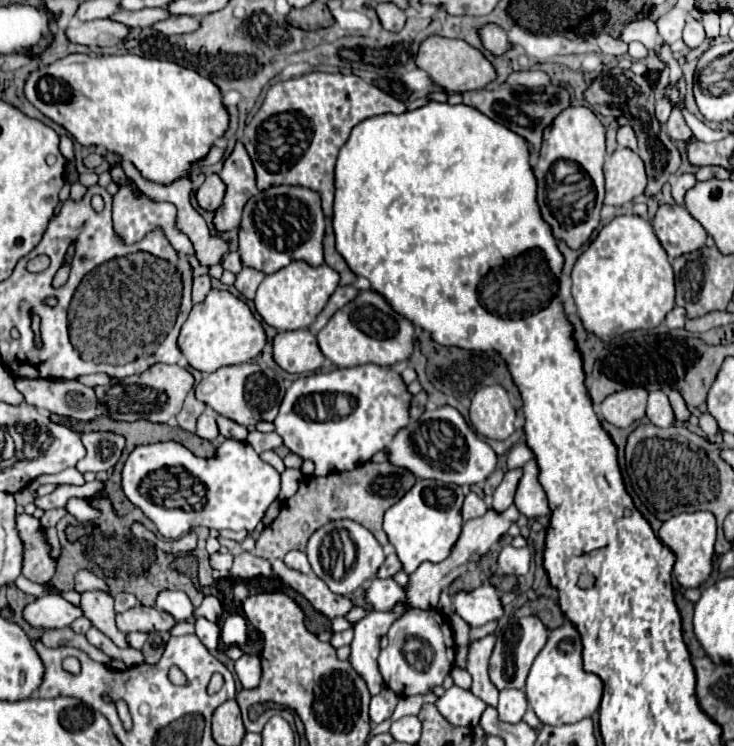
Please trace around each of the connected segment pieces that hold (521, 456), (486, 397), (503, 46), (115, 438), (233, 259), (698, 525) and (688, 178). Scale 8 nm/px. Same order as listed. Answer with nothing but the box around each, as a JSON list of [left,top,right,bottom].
[[507,442,533,470],[469,388,515,440],[479,24,509,54],[77,432,125,472],[221,252,243,274],[657,512,717,588],[673,174,695,204]]

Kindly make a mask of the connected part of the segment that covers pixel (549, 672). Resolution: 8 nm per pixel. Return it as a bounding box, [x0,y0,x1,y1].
[525,622,603,726]

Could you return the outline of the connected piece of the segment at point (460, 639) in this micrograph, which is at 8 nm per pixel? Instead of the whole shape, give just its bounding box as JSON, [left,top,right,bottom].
[449,614,469,646]

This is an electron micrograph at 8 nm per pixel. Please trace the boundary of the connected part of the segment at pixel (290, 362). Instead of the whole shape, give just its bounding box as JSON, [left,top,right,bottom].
[273,330,325,374]

